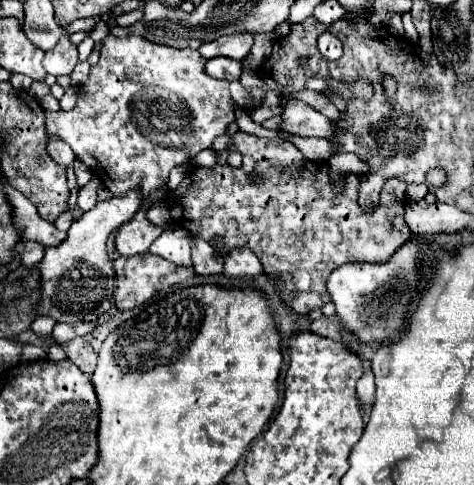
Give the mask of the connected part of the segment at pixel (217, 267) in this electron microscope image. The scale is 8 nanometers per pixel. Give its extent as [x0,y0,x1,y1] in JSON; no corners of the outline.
[191,237,223,275]

